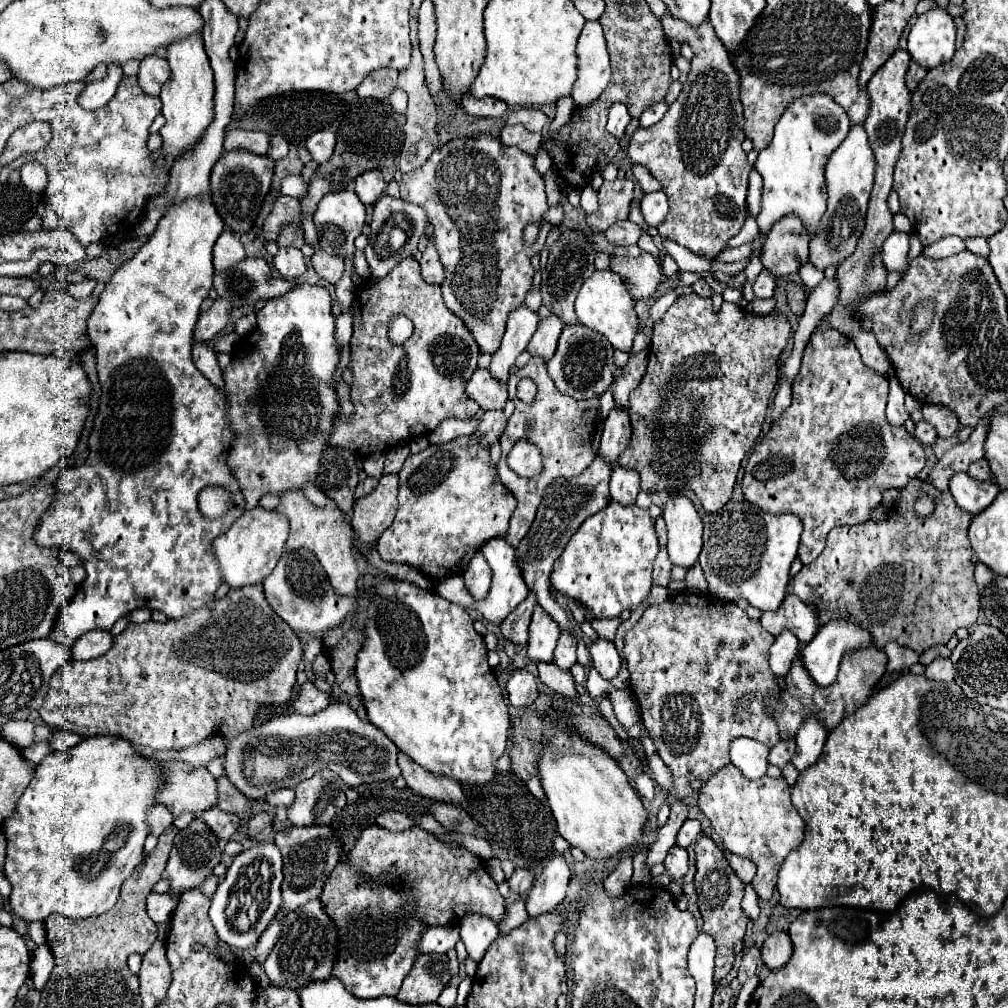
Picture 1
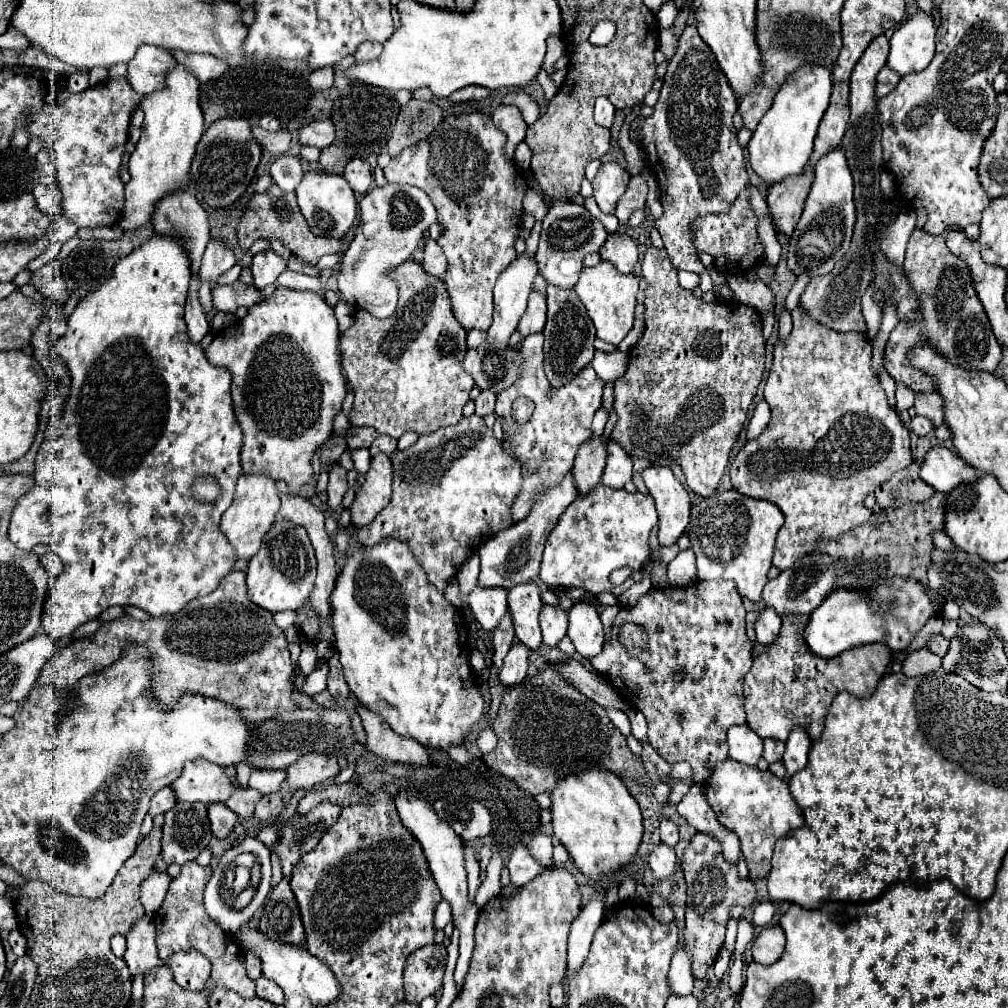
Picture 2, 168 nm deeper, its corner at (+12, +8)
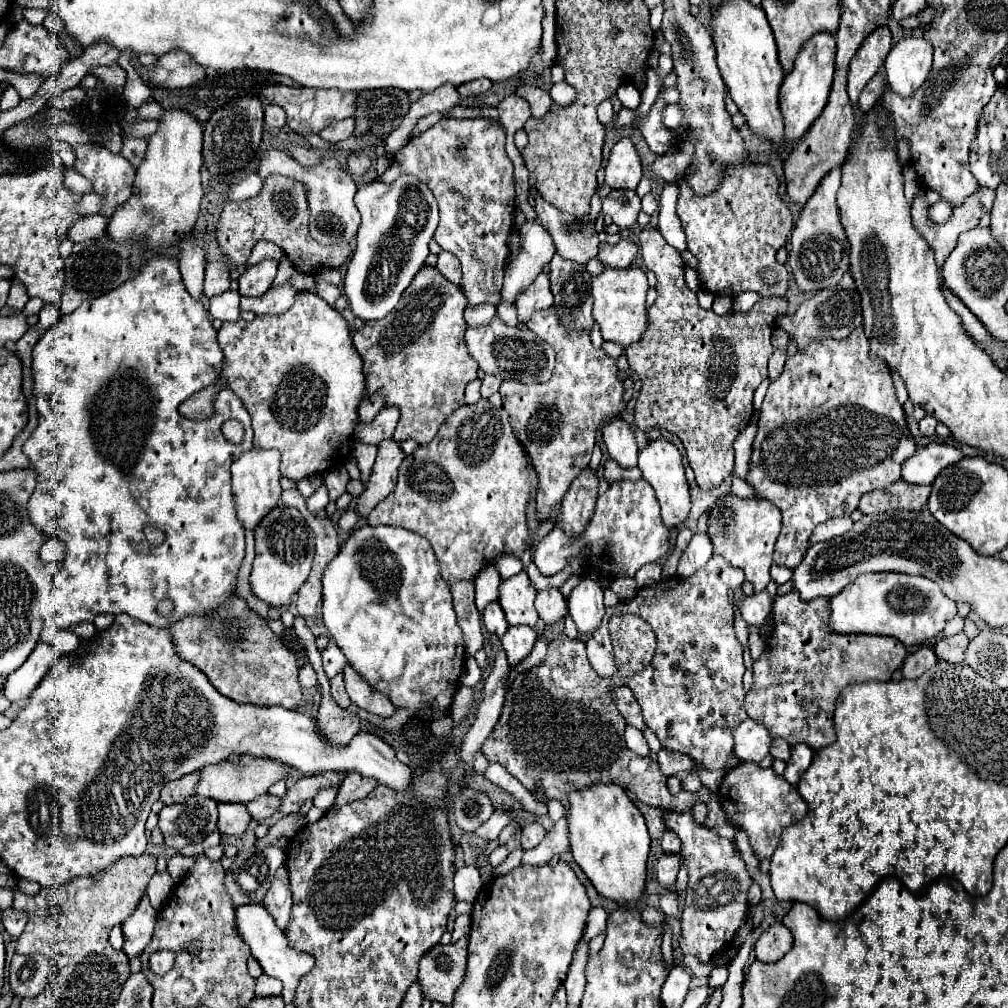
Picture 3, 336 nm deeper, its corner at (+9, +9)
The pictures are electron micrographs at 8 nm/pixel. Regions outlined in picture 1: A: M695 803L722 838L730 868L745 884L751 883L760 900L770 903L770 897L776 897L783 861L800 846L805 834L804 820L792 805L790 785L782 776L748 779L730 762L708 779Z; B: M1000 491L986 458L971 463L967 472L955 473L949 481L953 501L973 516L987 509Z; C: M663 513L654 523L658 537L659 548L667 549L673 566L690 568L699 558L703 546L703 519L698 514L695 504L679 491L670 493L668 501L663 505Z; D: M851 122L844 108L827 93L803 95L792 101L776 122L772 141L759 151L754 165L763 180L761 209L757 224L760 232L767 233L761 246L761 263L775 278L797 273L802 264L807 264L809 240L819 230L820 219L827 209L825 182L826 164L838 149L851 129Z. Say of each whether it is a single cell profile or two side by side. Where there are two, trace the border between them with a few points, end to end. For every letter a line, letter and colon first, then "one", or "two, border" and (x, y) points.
A: two, border (725, 850), (739, 856), (745, 856), (755, 865), (756, 871), (751, 884)
B: two, border (967, 471), (974, 478), (992, 480)
C: two, border (661, 515), (667, 531), (665, 548)
D: two, border (767, 233), (781, 217), (792, 214), (799, 218), (800, 223), (807, 230), (810, 238)

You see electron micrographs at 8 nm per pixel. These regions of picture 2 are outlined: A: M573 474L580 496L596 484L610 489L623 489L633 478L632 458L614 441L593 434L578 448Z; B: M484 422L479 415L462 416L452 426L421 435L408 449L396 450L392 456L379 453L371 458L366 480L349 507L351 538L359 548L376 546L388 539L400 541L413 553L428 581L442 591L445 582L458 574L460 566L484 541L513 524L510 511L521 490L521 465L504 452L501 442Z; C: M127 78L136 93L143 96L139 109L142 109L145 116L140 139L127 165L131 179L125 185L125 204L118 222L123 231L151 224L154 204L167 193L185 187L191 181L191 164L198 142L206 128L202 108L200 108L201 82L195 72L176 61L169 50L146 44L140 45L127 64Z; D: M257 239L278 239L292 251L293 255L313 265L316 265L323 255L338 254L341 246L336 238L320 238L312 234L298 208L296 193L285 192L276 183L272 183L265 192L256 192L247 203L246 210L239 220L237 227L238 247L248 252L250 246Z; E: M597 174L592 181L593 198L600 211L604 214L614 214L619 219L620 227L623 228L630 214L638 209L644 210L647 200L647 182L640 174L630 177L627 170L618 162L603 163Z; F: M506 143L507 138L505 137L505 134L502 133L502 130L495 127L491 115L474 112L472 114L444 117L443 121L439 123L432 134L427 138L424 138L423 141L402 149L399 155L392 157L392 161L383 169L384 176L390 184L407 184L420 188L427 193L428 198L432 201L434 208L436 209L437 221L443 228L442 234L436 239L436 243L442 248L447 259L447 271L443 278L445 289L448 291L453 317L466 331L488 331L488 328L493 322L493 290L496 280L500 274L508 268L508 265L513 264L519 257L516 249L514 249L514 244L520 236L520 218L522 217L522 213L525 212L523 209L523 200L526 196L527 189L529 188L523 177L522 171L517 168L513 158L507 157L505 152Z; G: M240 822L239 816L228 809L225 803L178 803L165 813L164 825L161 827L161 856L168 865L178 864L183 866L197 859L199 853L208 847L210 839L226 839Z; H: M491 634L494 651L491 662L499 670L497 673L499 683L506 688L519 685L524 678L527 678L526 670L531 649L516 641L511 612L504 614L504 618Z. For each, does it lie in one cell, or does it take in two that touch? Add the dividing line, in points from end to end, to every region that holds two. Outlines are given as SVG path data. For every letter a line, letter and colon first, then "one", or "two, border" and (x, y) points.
A: two, border (609, 440), (606, 445), (606, 459), (601, 473), (601, 483)
B: two, border (391, 456), (392, 483), (389, 501), (370, 522), (352, 528)
C: two, border (175, 60), (164, 73), (163, 87), (143, 96)
D: one
E: two, border (631, 177), (627, 182), (625, 190), (617, 200), (614, 213)
F: one
G: two, border (207, 805), (206, 814), (209, 821), (209, 829), (213, 835)
H: two, border (515, 640), (503, 657), (499, 670)

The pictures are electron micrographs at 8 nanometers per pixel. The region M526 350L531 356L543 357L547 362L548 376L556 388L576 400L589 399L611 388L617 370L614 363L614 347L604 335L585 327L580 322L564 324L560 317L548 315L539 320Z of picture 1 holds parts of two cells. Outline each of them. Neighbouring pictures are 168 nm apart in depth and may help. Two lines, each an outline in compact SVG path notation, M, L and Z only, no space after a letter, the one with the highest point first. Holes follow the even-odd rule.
M553 314L539 320L536 332L528 342L526 350L531 356L543 357L546 362L549 361L556 352L558 338L563 328L564 322Z
M580 322L564 324L556 352L547 361L548 376L554 381L558 390L576 400L601 395L606 389L611 388L614 381L613 375L617 370L614 350L604 335L585 327Z

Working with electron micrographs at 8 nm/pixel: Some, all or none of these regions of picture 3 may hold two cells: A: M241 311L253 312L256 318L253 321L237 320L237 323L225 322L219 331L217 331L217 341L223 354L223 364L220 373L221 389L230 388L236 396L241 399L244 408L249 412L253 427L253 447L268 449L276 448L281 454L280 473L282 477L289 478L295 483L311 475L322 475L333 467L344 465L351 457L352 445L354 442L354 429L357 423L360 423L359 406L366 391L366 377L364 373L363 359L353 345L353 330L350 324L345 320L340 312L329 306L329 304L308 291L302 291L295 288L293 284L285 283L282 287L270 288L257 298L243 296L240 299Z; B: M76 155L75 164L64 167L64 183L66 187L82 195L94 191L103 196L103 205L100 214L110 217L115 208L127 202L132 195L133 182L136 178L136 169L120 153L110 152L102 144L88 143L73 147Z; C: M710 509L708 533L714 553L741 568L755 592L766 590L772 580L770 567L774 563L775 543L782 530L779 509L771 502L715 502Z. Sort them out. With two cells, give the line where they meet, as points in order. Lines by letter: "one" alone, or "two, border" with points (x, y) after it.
A: two, border (301, 290), (290, 307), (282, 313), (266, 313), (256, 316)
B: two, border (72, 168), (79, 171), (91, 182), (93, 190)
C: one

